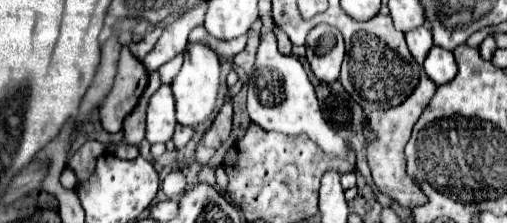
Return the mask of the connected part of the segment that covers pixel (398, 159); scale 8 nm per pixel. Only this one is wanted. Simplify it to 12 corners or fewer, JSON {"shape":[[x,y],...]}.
{"shape":[[422,75],[398,107],[372,111],[366,157],[380,193],[426,201],[406,175],[404,147],[436,85]]}

